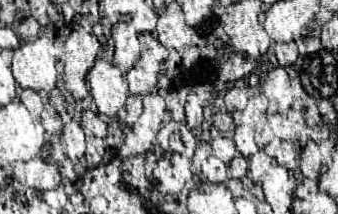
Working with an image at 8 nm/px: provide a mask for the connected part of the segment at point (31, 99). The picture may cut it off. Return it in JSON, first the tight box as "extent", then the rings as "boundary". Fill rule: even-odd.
{"extent":[20,88,42,114],"boundary":[[[30,88],[25,89],[20,95],[20,101],[28,109],[37,111],[37,114],[41,113],[42,100],[38,96],[39,93],[31,90]]]}

